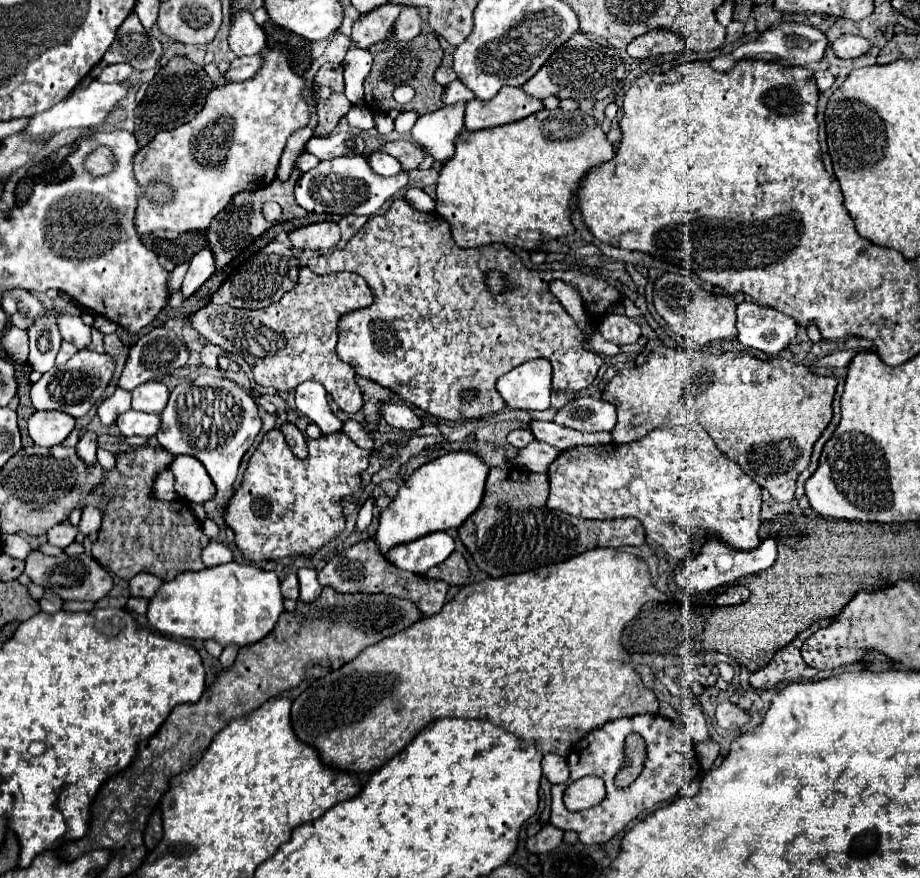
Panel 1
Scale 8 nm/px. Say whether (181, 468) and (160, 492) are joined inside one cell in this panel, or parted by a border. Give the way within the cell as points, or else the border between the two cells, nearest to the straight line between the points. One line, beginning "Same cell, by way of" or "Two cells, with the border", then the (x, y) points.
Two cells, with the border (169, 469), (172, 471), (172, 474), (175, 478), (175, 491), (177, 492), (177, 497)

